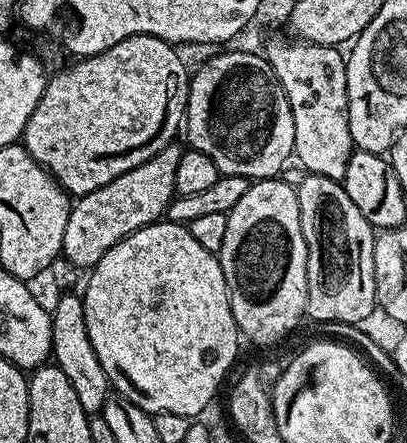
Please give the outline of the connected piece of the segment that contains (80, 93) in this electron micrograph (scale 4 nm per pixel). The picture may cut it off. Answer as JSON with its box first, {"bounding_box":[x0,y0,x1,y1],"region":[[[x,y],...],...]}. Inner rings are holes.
{"bounding_box":[23,36,189,198],"region":[[[132,36],[131,38],[123,38],[123,42],[115,42],[115,46],[111,46],[107,50],[103,50],[94,56],[86,56],[73,62],[70,68],[65,68],[62,72],[57,72],[48,77],[45,89],[43,90],[43,98],[39,98],[39,106],[35,106],[35,114],[31,114],[31,118],[25,127],[23,143],[25,149],[31,154],[31,158],[35,158],[37,162],[42,164],[57,183],[69,193],[70,197],[80,198],[86,196],[89,192],[93,192],[99,186],[107,186],[107,182],[111,182],[115,178],[119,178],[119,174],[127,174],[127,170],[135,170],[143,162],[147,162],[153,155],[158,154],[166,145],[172,143],[176,139],[176,132],[180,131],[184,123],[184,117],[188,111],[189,103],[189,69],[181,62],[177,48],[153,36]]]}

